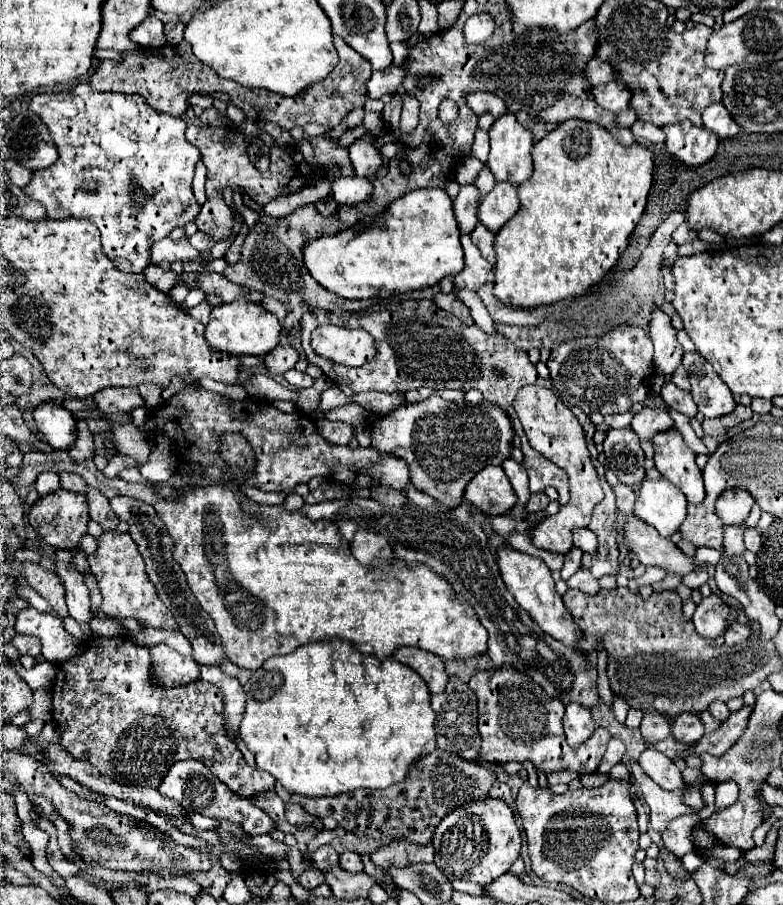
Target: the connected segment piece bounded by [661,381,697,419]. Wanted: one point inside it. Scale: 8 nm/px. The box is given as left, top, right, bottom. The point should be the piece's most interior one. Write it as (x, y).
(676, 398)

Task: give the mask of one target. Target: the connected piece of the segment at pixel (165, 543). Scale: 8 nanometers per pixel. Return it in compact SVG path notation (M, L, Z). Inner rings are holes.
M117 495L117 497L111 499L111 509L115 511L115 515L121 521L129 523L131 537L137 543L139 553L141 553L141 557L145 561L147 577L157 587L159 599L163 599L167 609L173 613L175 621L179 625L179 631L191 641L195 661L197 663L205 663L205 665L217 665L225 657L225 653L221 649L219 633L217 633L215 623L211 621L209 613L205 613L201 609L201 605L195 601L195 595L191 593L191 587L187 585L187 579L183 577L183 571L179 569L175 559L171 559L171 537L167 537L167 529L165 529L161 517L157 515L157 511L153 509L153 505L143 503L139 499L133 499L133 497Z

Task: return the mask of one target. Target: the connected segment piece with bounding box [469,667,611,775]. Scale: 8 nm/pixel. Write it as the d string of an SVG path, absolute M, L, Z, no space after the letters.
M499 667L475 671L471 675L469 687L475 691L477 701L479 701L479 733L481 733L481 759L483 761L489 761L489 763L493 763L493 761L497 761L497 763L531 761L535 765L535 769L541 769L547 775L553 771L561 771L561 769L571 769L577 773L595 773L597 771L599 761L611 739L611 733L607 729L599 727L587 739L585 745L581 745L579 749L569 749L569 745L563 737L565 705L555 699L543 699L545 697L543 689L539 689L539 685L535 685L535 681L531 681L529 677L523 677L523 673L515 673L515 669L499 669Z

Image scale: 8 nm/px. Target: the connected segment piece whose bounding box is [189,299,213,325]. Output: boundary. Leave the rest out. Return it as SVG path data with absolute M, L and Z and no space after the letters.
M205 299L205 301L201 301L197 307L193 307L193 309L189 309L189 315L193 317L193 319L197 319L199 323L207 323L209 321L209 313L213 311L213 305Z

